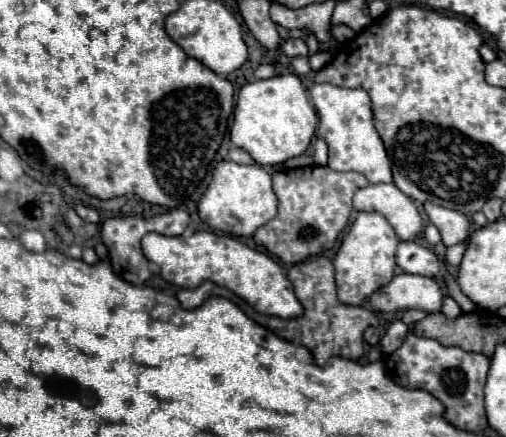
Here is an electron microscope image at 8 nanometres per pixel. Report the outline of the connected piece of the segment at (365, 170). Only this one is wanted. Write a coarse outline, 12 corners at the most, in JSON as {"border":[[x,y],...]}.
{"border":[[309,87],[333,171],[391,183],[365,89]]}

